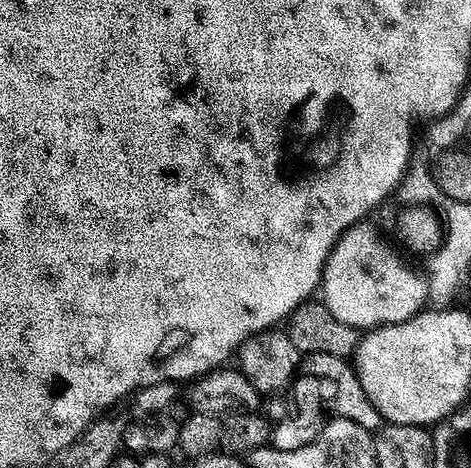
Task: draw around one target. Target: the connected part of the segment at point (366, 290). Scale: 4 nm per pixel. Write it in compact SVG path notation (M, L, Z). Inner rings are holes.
M361 221L342 233L326 261L322 302L338 321L357 329L401 323L425 310L430 283L424 279L380 236L372 221Z

